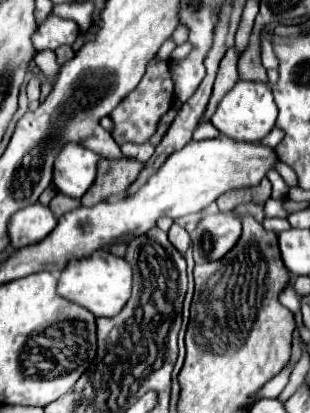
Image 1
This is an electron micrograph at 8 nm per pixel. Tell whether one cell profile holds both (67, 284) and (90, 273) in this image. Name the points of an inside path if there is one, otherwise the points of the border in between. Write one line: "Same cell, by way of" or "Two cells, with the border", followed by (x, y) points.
Same cell, by way of (78, 283)

